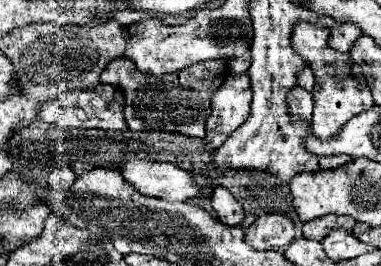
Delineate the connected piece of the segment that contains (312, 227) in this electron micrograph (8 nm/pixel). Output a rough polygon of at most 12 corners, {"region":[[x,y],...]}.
{"region":[[322,216],[306,222],[302,236],[322,242],[334,228],[352,232],[356,220]]}

